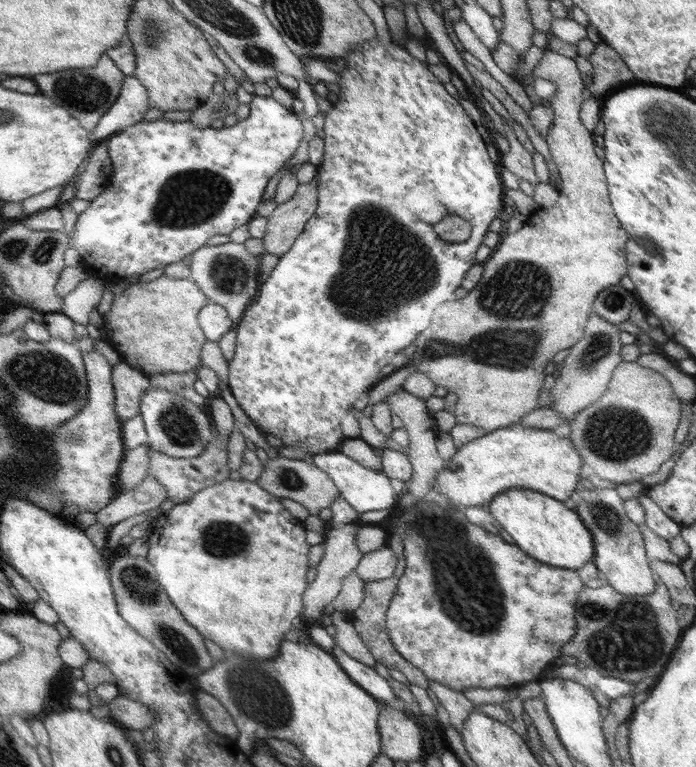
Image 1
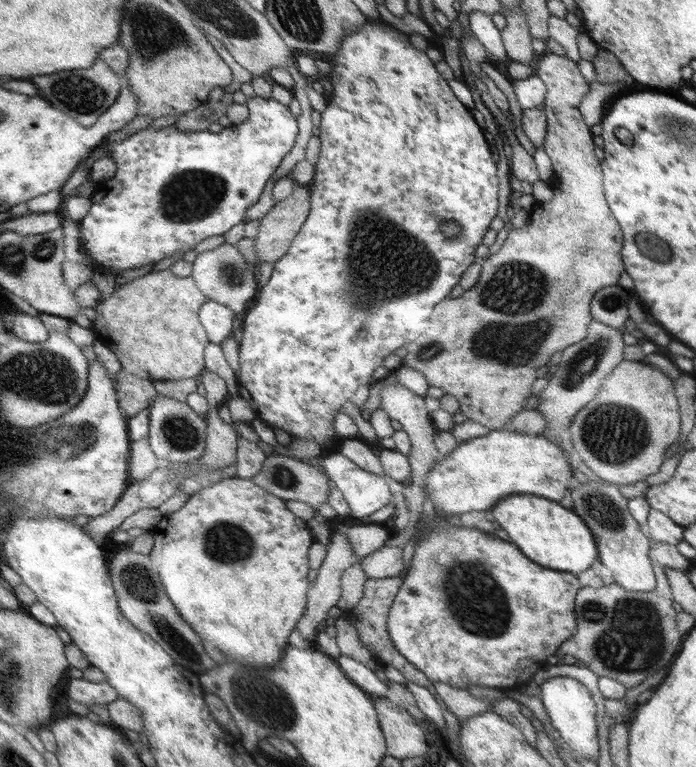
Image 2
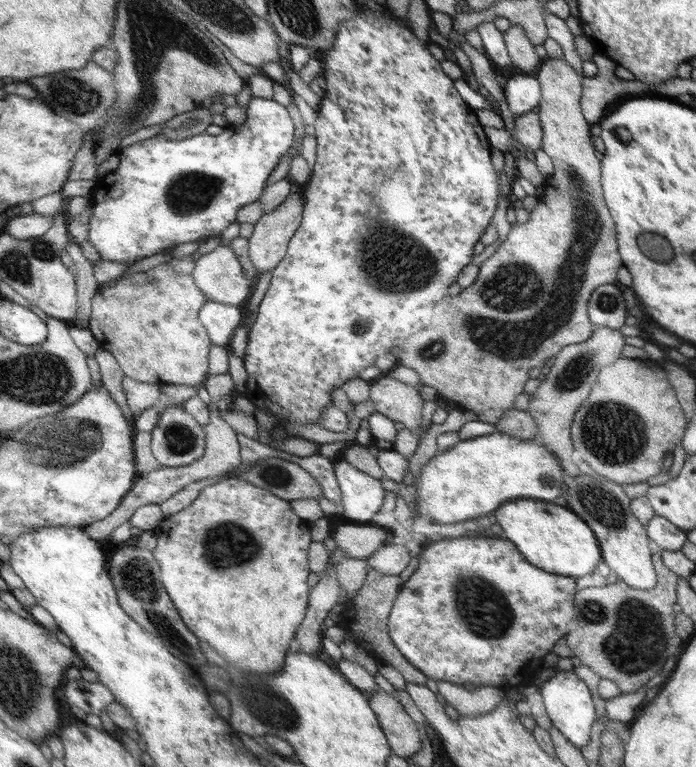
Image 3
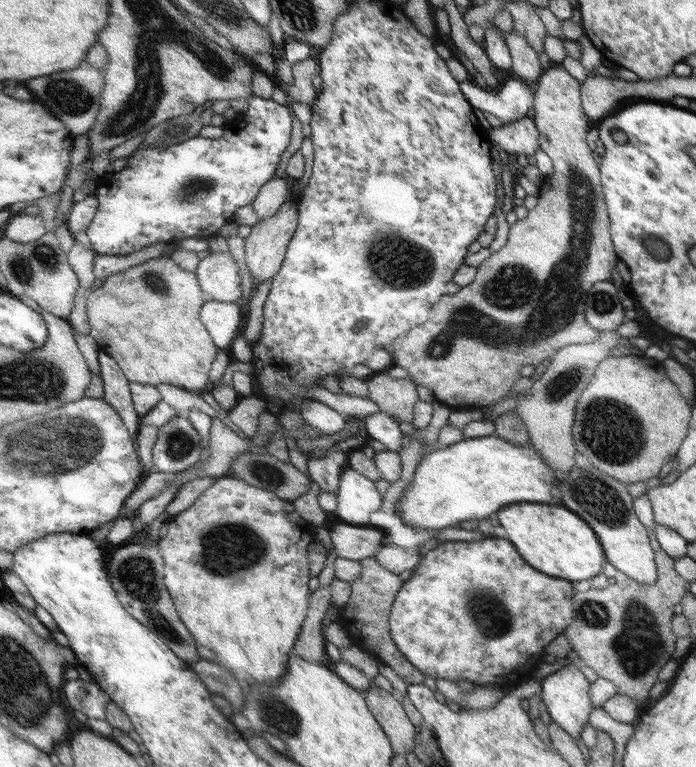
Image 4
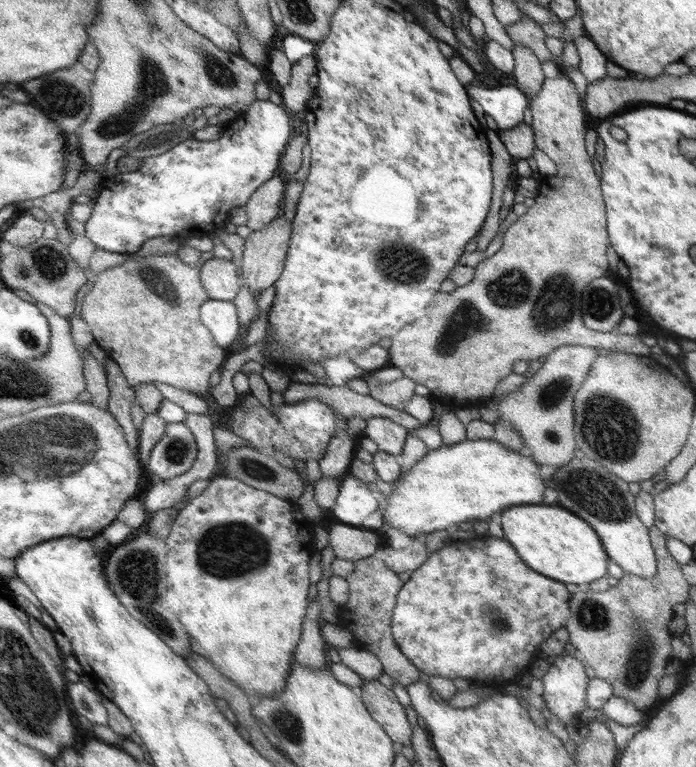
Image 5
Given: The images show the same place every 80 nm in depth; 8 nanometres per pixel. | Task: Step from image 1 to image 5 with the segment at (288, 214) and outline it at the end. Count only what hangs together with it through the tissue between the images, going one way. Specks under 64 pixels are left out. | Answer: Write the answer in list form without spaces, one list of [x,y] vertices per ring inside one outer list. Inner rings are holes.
[[[281,214],[276,219],[268,222],[262,229],[250,231],[244,238],[244,249],[241,256],[241,267],[239,276],[243,285],[253,293],[254,290],[261,290],[271,286],[277,281],[285,269],[287,249],[289,248],[292,220],[286,221]]]

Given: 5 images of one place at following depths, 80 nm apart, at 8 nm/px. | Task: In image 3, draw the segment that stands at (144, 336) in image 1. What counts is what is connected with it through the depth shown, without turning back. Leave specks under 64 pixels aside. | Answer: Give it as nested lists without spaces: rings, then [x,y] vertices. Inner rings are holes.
[[[167,263],[146,272],[119,277],[112,287],[99,290],[93,298],[89,328],[101,343],[115,355],[124,373],[137,382],[152,385],[186,384],[198,388],[209,374],[209,350],[212,343],[198,318],[198,310],[205,304],[205,295],[194,282],[192,275],[179,274]]]

